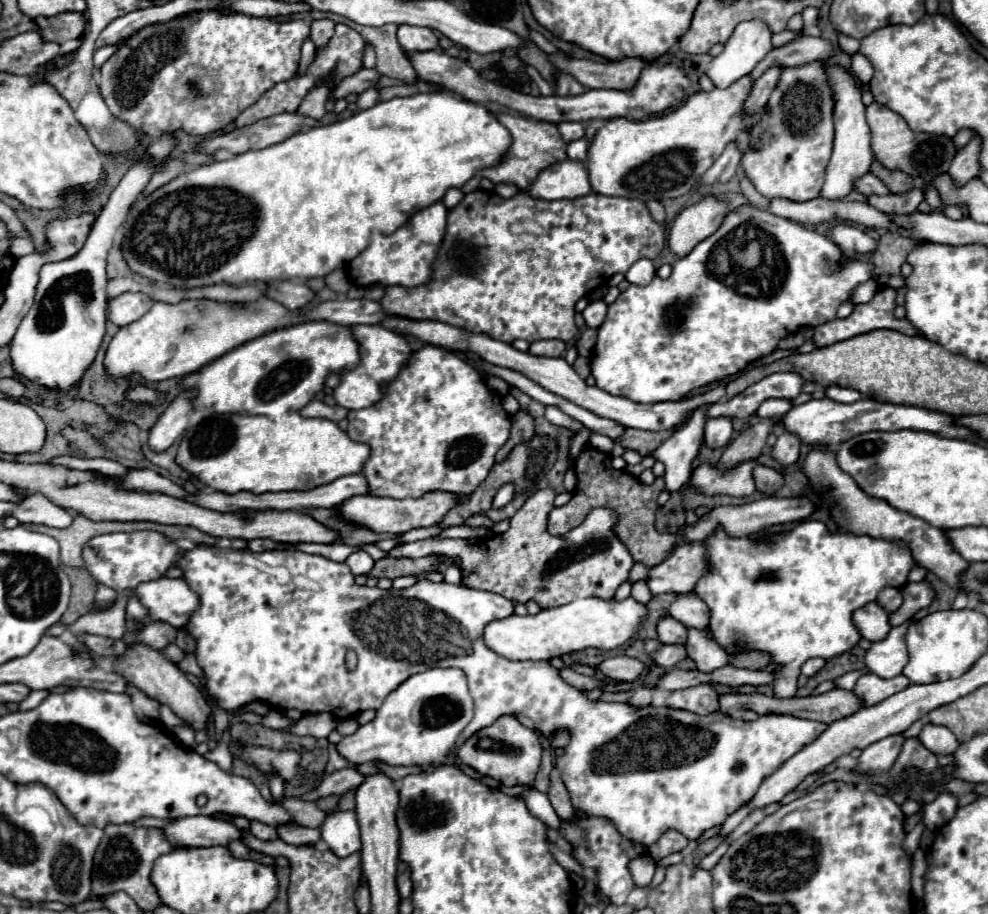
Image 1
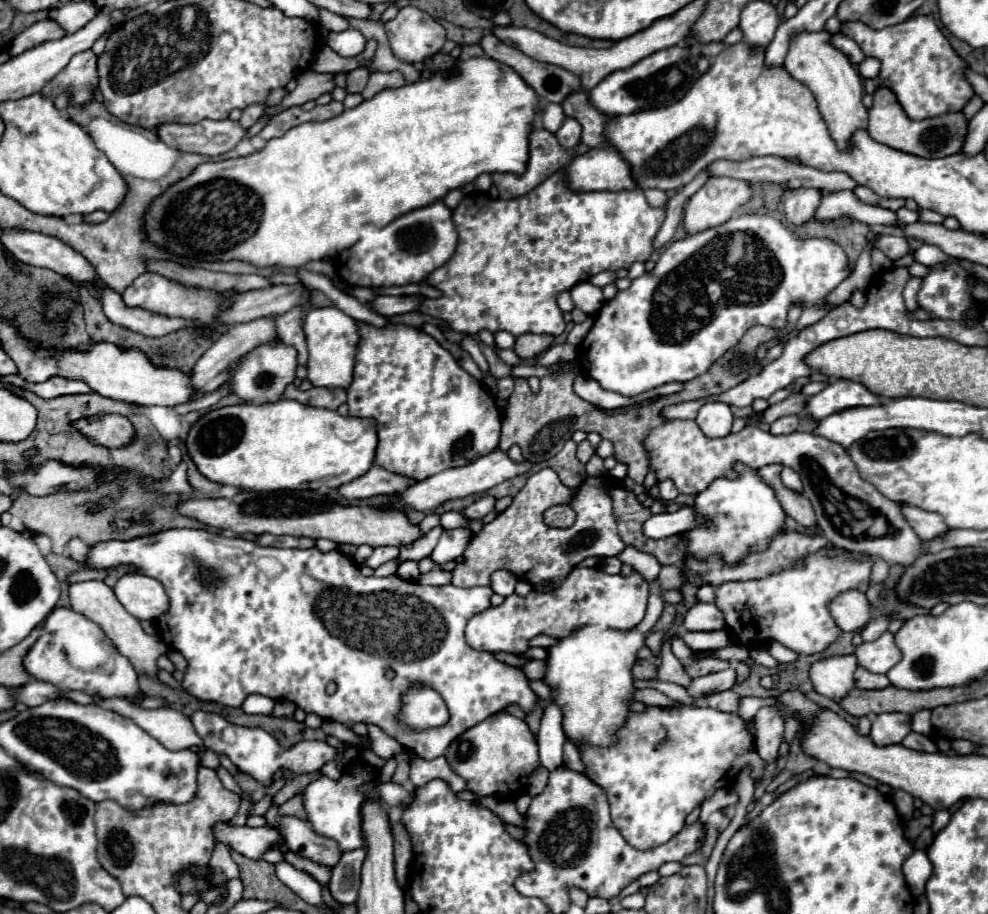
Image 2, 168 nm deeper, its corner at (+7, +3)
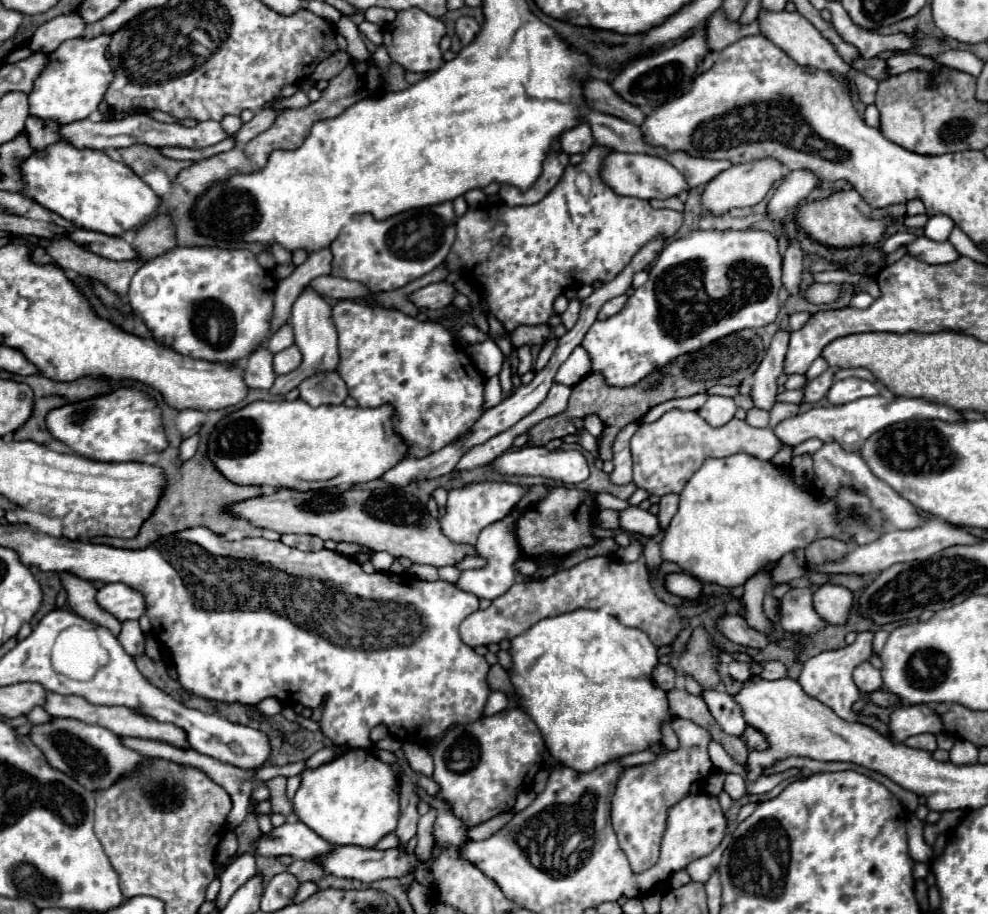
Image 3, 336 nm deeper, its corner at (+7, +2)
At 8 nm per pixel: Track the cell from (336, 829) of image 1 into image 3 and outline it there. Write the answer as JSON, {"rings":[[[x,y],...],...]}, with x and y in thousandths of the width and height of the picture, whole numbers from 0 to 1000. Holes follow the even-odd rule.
{"rings":[[[353,819],[333,835],[305,846],[305,859],[297,872],[297,887],[303,898],[335,925],[380,927],[382,920],[402,907],[404,844],[382,830],[378,822]]]}

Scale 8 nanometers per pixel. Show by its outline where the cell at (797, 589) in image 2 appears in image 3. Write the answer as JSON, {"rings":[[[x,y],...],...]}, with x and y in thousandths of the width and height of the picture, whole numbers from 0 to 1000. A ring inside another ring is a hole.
{"rings":[[[801,644],[790,655],[790,688],[801,695],[823,695],[835,686],[835,679],[823,668],[821,644]]]}

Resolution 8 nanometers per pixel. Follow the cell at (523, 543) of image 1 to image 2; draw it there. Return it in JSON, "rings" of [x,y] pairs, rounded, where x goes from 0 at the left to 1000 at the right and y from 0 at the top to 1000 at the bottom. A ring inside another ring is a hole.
{"rings":[[[550,512],[546,516],[541,516],[539,521],[535,521],[533,530],[527,534],[527,538],[519,545],[519,551],[507,560],[499,571],[491,573],[487,578],[487,582],[479,584],[471,604],[469,604],[469,615],[463,617],[463,621],[456,624],[459,641],[467,641],[467,643],[477,643],[477,641],[495,641],[497,639],[497,628],[503,624],[513,624],[517,628],[521,628],[525,635],[531,635],[539,641],[541,648],[558,648],[562,643],[566,643],[572,632],[576,630],[576,626],[588,617],[592,611],[598,608],[627,608],[633,602],[633,593],[629,591],[627,582],[624,582],[624,569],[620,565],[620,556],[618,556],[618,545],[612,540],[612,527],[610,523],[594,523],[586,536],[584,536],[584,551],[582,558],[586,558],[586,565],[582,569],[582,573],[578,578],[566,580],[566,578],[556,578],[550,573],[550,558],[562,554],[562,551],[578,551],[578,534],[572,534],[566,525],[566,521],[562,519],[562,514],[558,512]]]}

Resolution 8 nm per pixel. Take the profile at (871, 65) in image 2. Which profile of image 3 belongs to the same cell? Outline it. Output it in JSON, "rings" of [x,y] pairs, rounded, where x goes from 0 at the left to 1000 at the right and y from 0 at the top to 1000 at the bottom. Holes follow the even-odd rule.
{"rings":[[[906,60],[906,62],[902,62],[898,67],[900,82],[910,82],[910,80],[916,80],[916,78],[922,78],[922,75],[944,78],[948,73],[952,73],[952,71],[946,69],[940,62],[934,62],[934,60]]]}

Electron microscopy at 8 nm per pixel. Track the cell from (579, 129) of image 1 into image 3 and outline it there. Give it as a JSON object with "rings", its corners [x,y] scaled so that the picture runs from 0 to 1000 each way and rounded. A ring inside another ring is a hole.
{"rings":[[[588,135],[588,137],[580,139],[578,143],[574,143],[574,146],[568,150],[568,161],[570,161],[570,165],[572,165],[574,170],[594,167],[600,156],[602,156],[602,152],[600,152],[598,139],[596,139],[594,135]]]}

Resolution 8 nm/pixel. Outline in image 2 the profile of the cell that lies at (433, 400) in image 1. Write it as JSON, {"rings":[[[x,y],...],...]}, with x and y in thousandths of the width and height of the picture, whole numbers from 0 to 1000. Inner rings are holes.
{"rings":[[[363,352],[363,365],[365,376],[357,420],[351,427],[351,444],[353,455],[378,457],[382,462],[384,486],[380,495],[380,510],[426,527],[452,512],[465,512],[481,505],[505,488],[507,451],[501,433],[485,416],[473,409],[440,370],[410,354],[380,359]]]}

